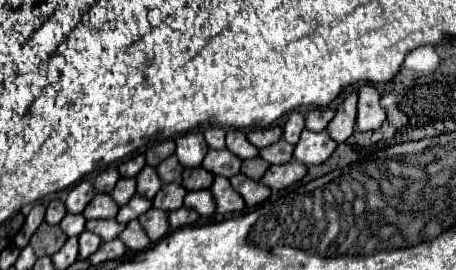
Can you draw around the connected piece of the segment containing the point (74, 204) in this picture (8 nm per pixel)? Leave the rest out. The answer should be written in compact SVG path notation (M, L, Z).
M80 181L66 197L66 211L68 213L82 213L84 207L92 201L94 187L88 181Z

